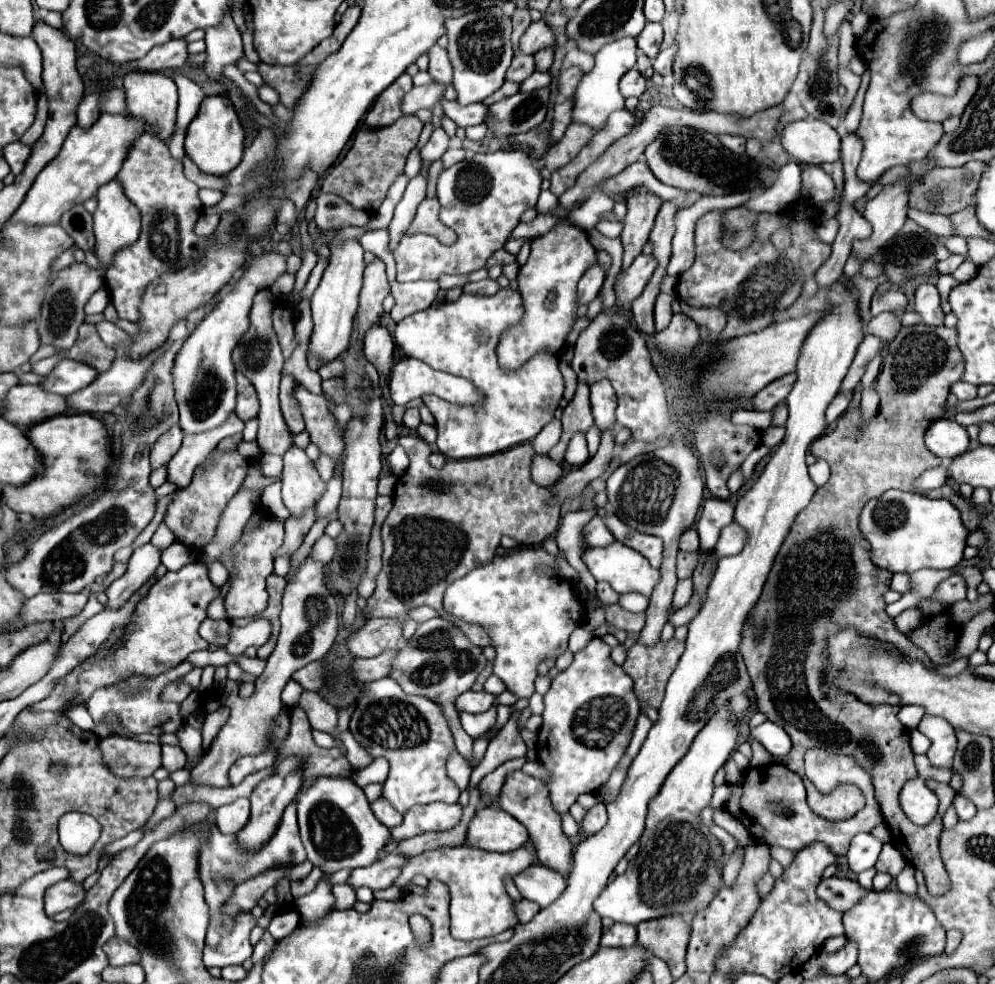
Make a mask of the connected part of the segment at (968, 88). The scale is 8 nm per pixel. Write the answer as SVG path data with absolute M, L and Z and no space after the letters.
M961 76L957 92L953 96L941 96L935 92L921 92L911 100L911 110L921 120L943 122L949 116L961 116L963 108L969 104L977 90L977 76Z

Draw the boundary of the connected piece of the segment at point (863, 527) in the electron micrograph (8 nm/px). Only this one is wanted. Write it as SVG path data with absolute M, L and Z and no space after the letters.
M887 490L879 498L871 498L861 514L859 514L859 530L863 538L871 544L871 562L877 568L909 568L909 570L893 570L895 572L917 572L921 568L955 568L963 560L963 550L965 550L965 538L967 538L967 528L963 526L959 518L959 510L947 502L947 500L931 500L919 494L911 492L901 492L901 490Z

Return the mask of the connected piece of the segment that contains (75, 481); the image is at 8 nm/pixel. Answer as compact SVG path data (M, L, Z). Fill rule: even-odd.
M61 414L47 418L31 426L25 436L39 452L43 472L23 486L3 486L3 500L13 512L47 518L103 484L111 464L111 446L107 444L107 428L91 414Z

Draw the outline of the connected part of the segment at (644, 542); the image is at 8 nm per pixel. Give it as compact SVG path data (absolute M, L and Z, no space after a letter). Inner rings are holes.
M607 514L605 518L607 528L611 530L611 534L615 536L615 540L623 542L625 546L637 550L639 554L643 554L649 564L653 568L661 566L661 552L663 552L663 540L659 540L657 536L649 536L649 534L641 534L633 528L629 528L627 524L623 524L619 518L615 518L613 514Z

